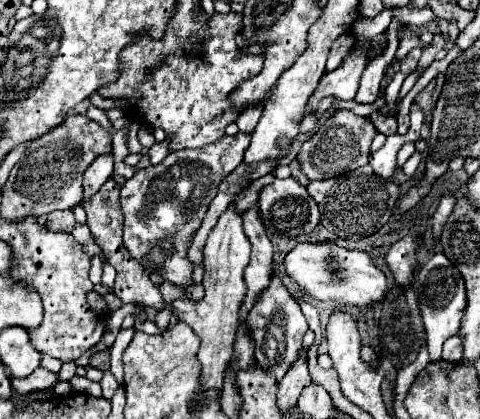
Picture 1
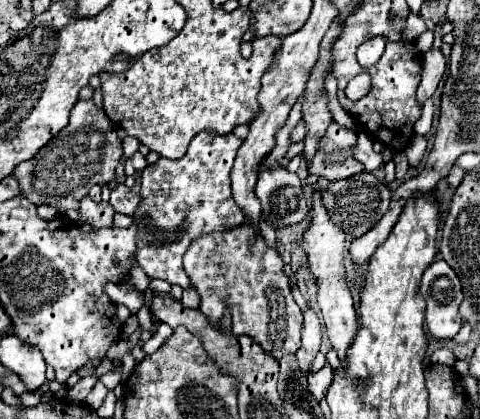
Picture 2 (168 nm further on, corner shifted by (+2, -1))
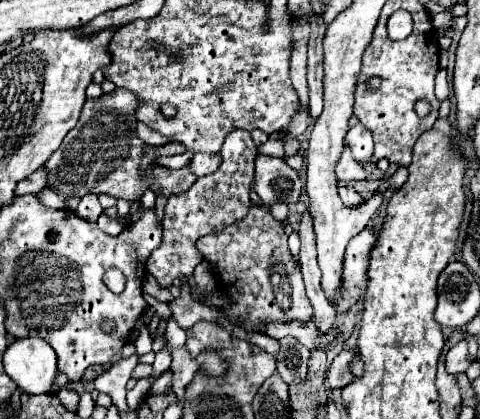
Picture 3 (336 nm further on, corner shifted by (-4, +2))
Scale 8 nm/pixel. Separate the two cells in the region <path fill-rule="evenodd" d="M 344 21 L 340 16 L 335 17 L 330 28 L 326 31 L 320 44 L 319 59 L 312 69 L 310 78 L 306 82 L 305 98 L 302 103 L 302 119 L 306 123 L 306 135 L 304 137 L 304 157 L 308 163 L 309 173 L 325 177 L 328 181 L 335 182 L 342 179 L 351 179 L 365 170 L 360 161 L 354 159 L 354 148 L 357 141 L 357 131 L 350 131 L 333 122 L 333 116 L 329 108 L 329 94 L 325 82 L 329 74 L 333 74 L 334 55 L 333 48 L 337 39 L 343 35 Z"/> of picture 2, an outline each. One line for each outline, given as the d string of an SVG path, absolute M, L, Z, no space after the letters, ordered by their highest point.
M340 16L335 17L330 28L326 31L324 38L320 44L319 59L315 63L315 67L312 69L310 78L306 82L305 98L302 103L302 119L306 123L306 135L304 137L304 157L306 157L306 163L308 166L311 164L311 160L315 155L315 151L318 151L319 143L321 142L323 135L327 131L327 127L333 123L333 116L329 108L329 94L326 89L325 82L328 81L329 74L333 74L334 55L333 48L337 39L343 35L344 21L340 21Z
M331 123L311 160L309 173L325 177L331 182L351 179L362 173L365 170L364 165L354 159L356 141L357 131Z

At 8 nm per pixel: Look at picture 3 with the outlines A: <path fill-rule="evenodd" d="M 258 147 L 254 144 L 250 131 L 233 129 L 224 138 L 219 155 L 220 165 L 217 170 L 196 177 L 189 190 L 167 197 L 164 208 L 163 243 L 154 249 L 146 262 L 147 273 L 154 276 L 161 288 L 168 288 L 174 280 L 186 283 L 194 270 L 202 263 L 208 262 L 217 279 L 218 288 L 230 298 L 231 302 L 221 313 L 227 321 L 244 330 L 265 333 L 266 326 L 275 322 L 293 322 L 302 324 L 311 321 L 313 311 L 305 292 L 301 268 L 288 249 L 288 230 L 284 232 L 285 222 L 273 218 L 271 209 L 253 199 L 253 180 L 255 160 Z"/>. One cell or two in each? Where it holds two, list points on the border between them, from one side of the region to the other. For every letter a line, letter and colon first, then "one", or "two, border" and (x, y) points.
A: two, border (254, 201), (242, 219), (230, 223), (222, 231), (203, 235), (195, 243), (203, 259)

